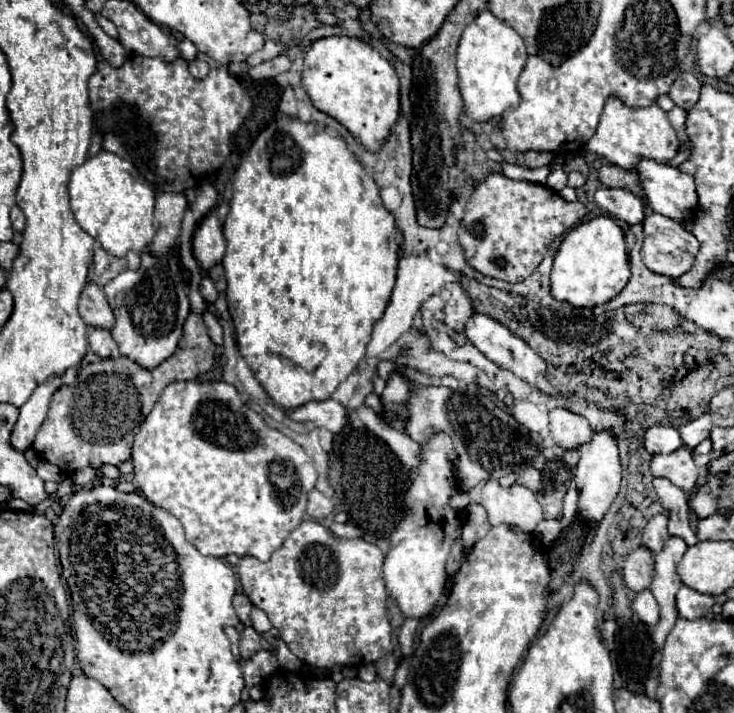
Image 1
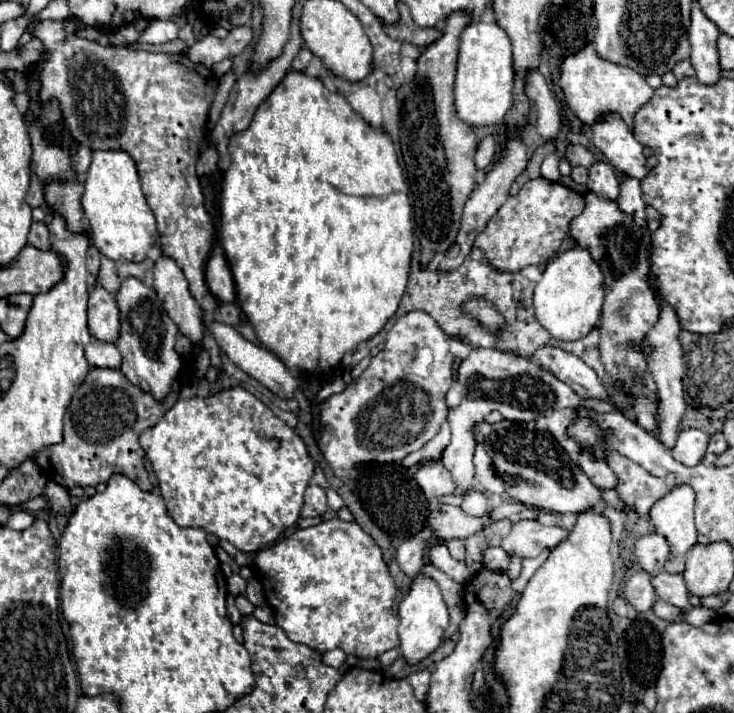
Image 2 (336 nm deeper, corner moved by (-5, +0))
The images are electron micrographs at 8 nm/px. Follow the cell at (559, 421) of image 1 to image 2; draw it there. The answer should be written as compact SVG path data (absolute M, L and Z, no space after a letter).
M580 453L580 459L578 461L580 461L582 471L590 477L590 481L598 489L614 489L616 487L616 475L606 465L606 461L598 461L598 459L594 459L588 453Z

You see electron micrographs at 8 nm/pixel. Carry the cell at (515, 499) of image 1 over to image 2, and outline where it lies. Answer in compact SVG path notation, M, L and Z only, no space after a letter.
M518 521L512 525L512 531L502 541L502 549L520 559L538 557L544 549L560 545L568 537L568 531L560 527L546 527L538 521Z

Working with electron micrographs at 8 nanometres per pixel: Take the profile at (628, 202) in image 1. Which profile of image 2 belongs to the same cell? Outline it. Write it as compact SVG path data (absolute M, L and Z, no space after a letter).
M596 161L590 167L590 179L588 179L586 187L606 199L618 199L618 193L620 193L618 177L616 177L612 165L604 163L604 161Z

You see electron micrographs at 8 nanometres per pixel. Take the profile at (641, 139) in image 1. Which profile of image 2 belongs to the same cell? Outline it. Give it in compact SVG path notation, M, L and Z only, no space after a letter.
M588 43L578 53L568 55L562 61L560 69L562 69L560 87L564 91L566 103L578 115L578 119L586 125L592 125L602 113L614 111L632 129L634 115L636 115L638 107L648 103L652 93L654 93L654 89L646 83L646 79L640 73L636 73L634 69L616 65L612 61L604 61L602 57L598 57L598 53L594 49L594 43Z

